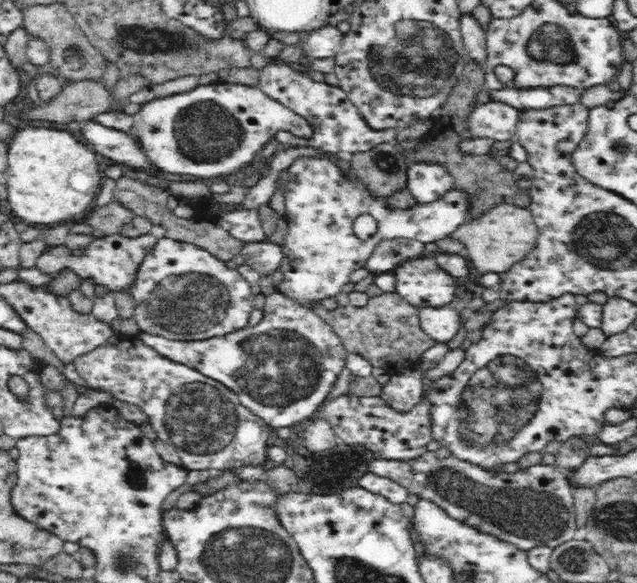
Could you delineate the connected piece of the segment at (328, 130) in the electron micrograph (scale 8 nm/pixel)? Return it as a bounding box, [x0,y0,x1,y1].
[258,57,397,155]

